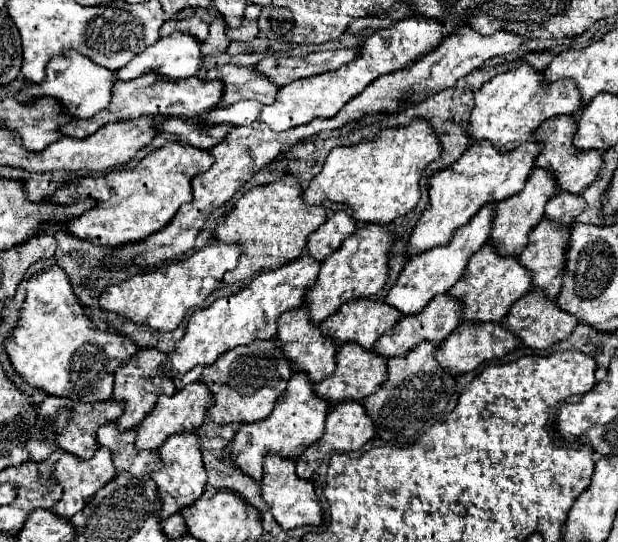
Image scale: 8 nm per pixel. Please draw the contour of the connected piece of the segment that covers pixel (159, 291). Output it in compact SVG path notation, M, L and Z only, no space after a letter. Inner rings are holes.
M211 243L191 257L169 263L163 267L155 267L149 273L133 275L117 285L109 285L101 297L99 305L107 311L119 313L135 323L147 325L155 331L173 331L181 325L187 311L193 307L201 307L205 297L221 287L223 275L237 267L241 257L241 245L227 245L227 243Z

